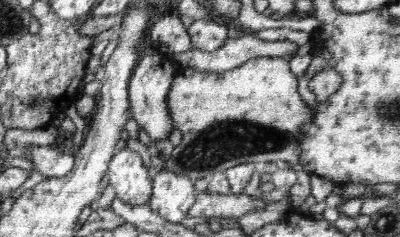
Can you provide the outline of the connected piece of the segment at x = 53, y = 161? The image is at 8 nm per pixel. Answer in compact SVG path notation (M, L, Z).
M34 145L27 149L27 159L31 160L33 168L45 177L63 177L72 170L75 163L74 154L64 153L55 145Z

